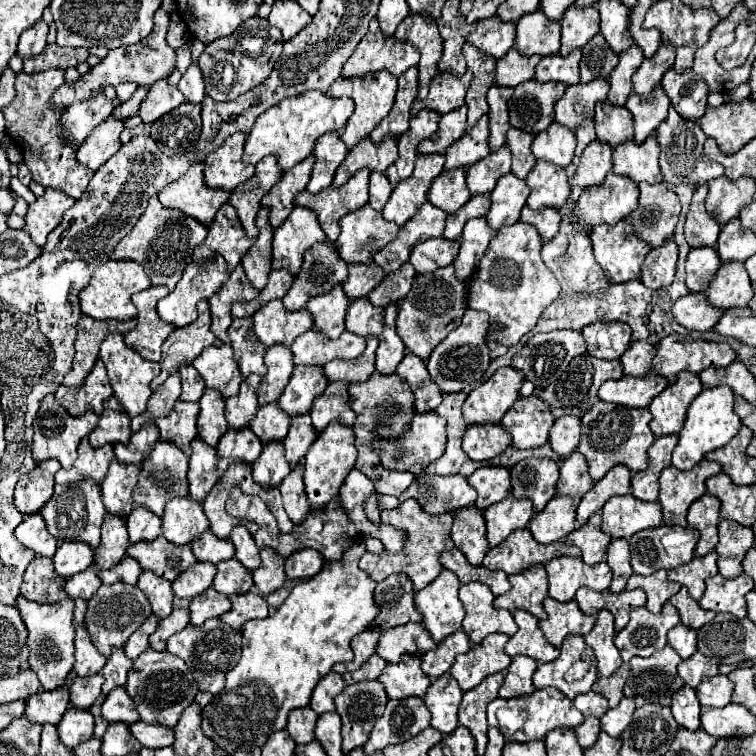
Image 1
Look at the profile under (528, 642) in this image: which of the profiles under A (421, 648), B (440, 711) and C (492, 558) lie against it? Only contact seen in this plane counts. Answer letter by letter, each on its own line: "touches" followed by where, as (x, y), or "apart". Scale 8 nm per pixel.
A: apart
B: apart
C: apart

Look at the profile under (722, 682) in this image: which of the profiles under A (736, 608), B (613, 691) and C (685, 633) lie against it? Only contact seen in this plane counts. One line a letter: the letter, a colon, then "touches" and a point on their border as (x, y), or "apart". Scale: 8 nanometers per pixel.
A: apart
B: apart
C: apart

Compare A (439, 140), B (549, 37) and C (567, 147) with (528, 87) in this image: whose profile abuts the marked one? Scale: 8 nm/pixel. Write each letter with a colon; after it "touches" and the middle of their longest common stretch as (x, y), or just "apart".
A: apart
B: apart
C: touches (545, 128)

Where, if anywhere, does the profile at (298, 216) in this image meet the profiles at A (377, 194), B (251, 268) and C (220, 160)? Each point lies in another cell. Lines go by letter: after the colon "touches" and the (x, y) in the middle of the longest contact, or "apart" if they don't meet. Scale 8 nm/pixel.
A: apart
B: touches (272, 249)
C: apart

